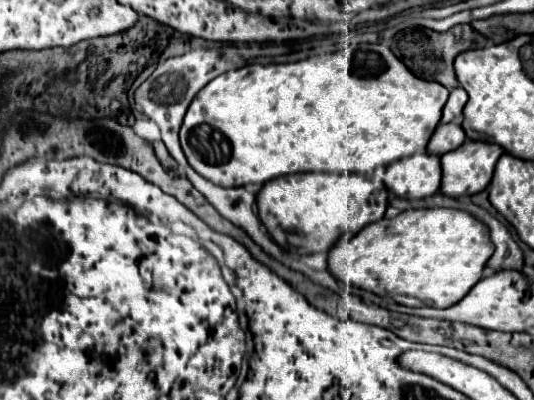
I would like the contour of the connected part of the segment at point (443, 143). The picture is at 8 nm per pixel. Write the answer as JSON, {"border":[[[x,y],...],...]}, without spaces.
{"border":[[[441,123],[435,129],[435,135],[431,137],[431,141],[427,145],[427,153],[441,157],[441,155],[457,149],[463,141],[465,141],[465,131],[461,129],[461,125],[457,125],[457,123],[447,123],[447,125]]]}

